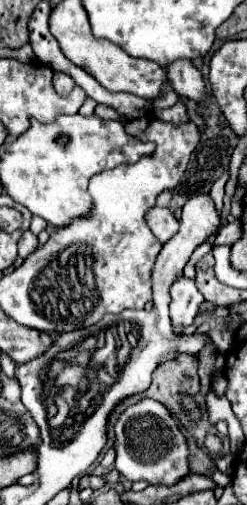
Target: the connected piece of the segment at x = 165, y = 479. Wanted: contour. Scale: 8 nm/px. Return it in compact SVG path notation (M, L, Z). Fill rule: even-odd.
M140 399L130 405L114 423L116 463L114 467L128 481L146 481L148 485L172 487L190 475L190 447L172 413L154 399Z

